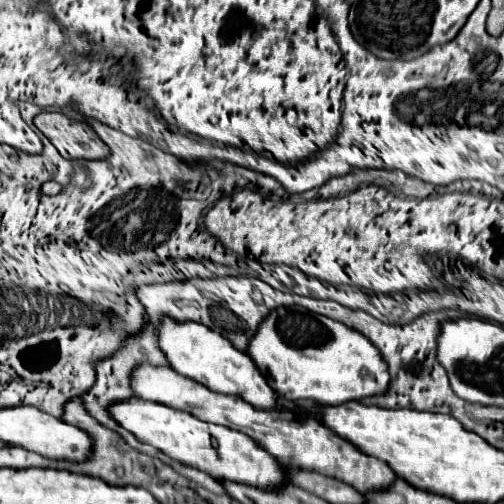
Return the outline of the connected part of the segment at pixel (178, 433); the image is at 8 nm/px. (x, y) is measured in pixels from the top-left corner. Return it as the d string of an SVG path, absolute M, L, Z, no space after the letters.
M140 397L116 401L114 405L108 407L108 413L120 427L130 431L138 441L164 451L168 457L184 465L204 471L212 475L214 479L230 479L230 481L246 483L252 487L266 487L266 489L288 483L288 479L282 473L280 463L270 453L260 449L246 435L232 431L228 427L204 423L188 415L186 411L178 411L162 403L146 401Z

